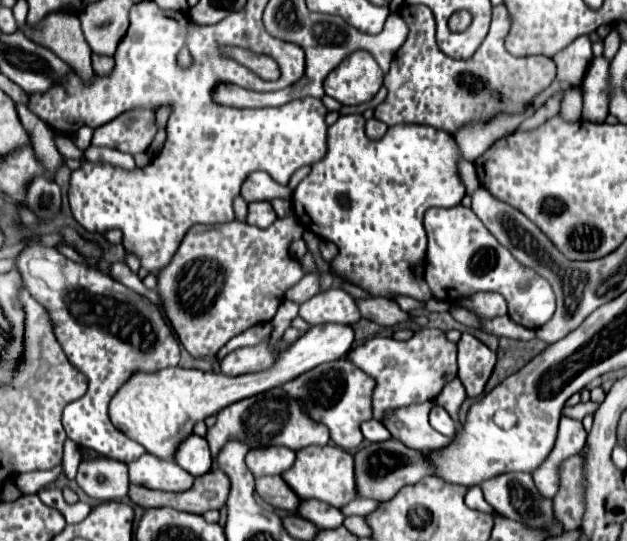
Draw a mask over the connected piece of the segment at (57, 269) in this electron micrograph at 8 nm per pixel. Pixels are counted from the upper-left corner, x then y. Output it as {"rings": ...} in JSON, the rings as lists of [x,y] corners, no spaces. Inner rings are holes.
{"rings":[[[28,246],[28,250],[18,256],[16,266],[24,286],[32,290],[44,308],[48,308],[56,338],[68,360],[88,378],[88,392],[70,402],[62,414],[62,426],[68,438],[74,440],[78,448],[94,450],[112,460],[126,464],[136,460],[146,450],[112,426],[108,402],[132,374],[178,366],[180,346],[160,308],[100,270],[68,260],[56,248]]]}

